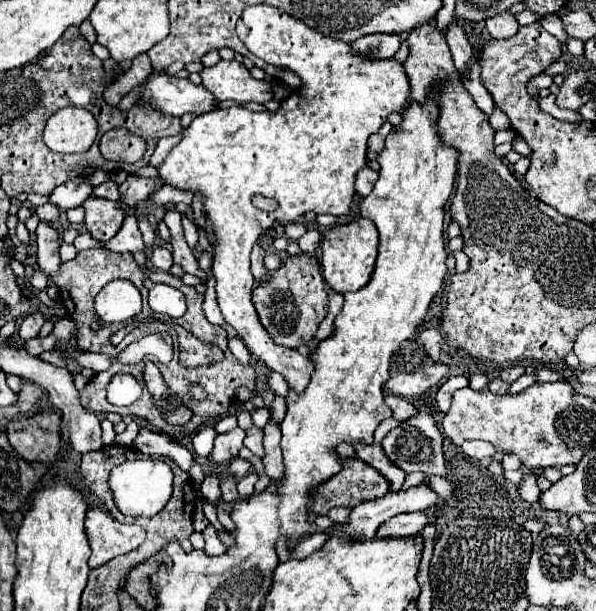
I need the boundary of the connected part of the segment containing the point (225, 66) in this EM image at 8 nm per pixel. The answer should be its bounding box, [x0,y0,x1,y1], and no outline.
[201,60,273,104]

